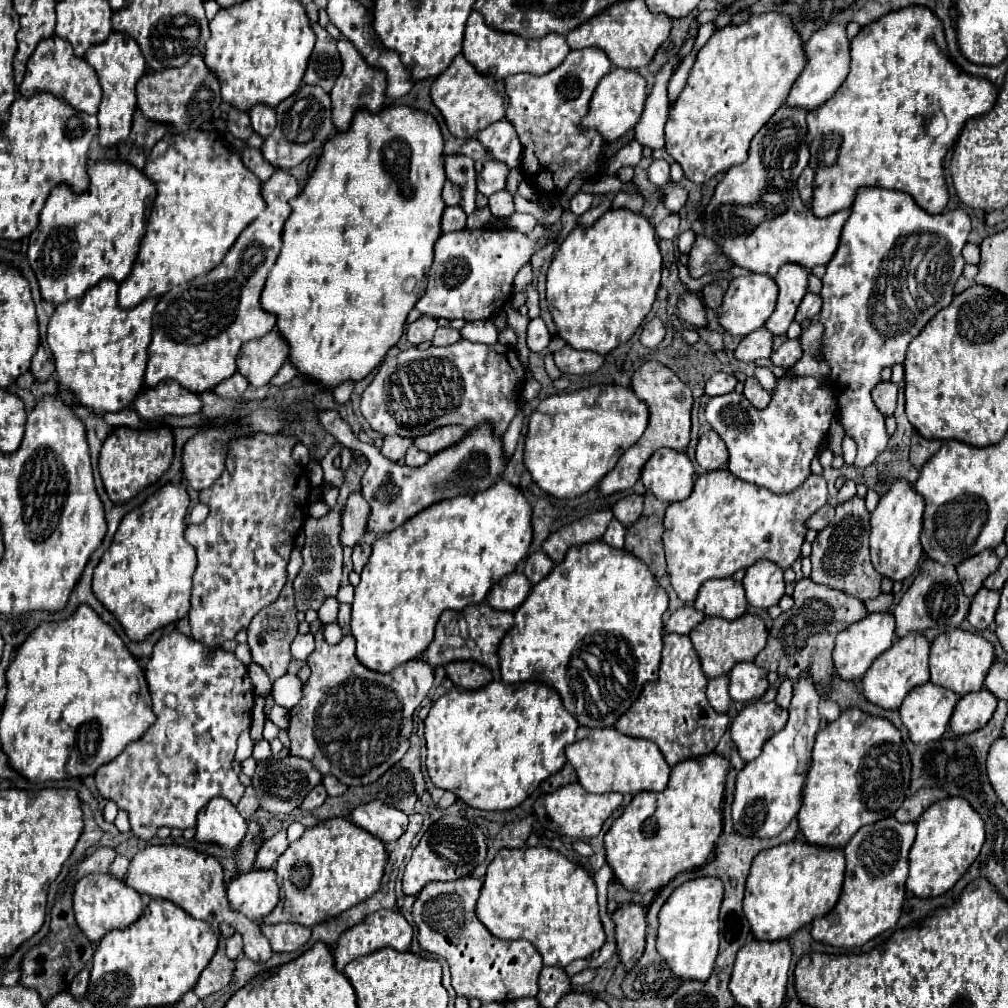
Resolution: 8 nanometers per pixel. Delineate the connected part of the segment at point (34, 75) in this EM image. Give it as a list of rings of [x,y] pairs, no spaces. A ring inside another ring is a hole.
[[[52,36],[48,40],[42,40],[34,54],[30,56],[24,82],[18,86],[18,92],[22,96],[34,96],[38,92],[50,92],[52,96],[60,98],[68,106],[82,110],[86,114],[96,114],[100,106],[100,82],[94,74],[92,66],[84,62],[84,58],[76,58],[74,50],[68,42],[64,42],[58,36]]]

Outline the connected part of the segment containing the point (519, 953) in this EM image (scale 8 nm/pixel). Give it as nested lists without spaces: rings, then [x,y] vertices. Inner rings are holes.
[[[474,876],[462,878],[458,882],[434,882],[434,884],[424,886],[422,892],[416,896],[416,902],[412,908],[412,916],[418,926],[418,942],[422,950],[446,958],[450,966],[450,974],[452,974],[452,986],[458,996],[478,998],[482,1004],[488,1004],[488,1002],[506,1004],[516,998],[528,998],[528,996],[532,998],[538,994],[538,976],[542,970],[542,956],[528,940],[512,940],[512,942],[500,940],[500,938],[494,938],[486,930],[486,926],[480,924],[480,920],[474,914],[480,888],[482,888],[482,878],[474,878]]]

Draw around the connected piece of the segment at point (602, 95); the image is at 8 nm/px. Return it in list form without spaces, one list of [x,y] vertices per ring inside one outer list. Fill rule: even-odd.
[[[612,68],[596,86],[596,92],[590,102],[590,114],[582,120],[586,128],[596,128],[606,140],[618,140],[622,134],[632,130],[644,110],[646,102],[646,80],[632,70],[622,70],[622,68]]]

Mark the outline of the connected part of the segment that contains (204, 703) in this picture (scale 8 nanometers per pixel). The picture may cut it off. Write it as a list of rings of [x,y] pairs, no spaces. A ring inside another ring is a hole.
[[[176,630],[172,634],[164,634],[156,642],[152,658],[144,668],[144,676],[152,696],[156,722],[138,742],[126,746],[126,750],[122,750],[114,762],[102,766],[94,780],[100,796],[104,800],[116,802],[116,806],[128,814],[132,834],[142,840],[150,840],[162,826],[180,830],[194,828],[198,812],[216,796],[226,798],[234,806],[240,802],[244,786],[240,784],[238,774],[232,770],[232,760],[240,732],[246,730],[252,722],[254,692],[250,692],[252,680],[248,676],[248,668],[232,652],[218,648],[210,656],[208,646],[194,642]],[[166,694],[176,696],[176,708],[168,708],[164,704]]]

